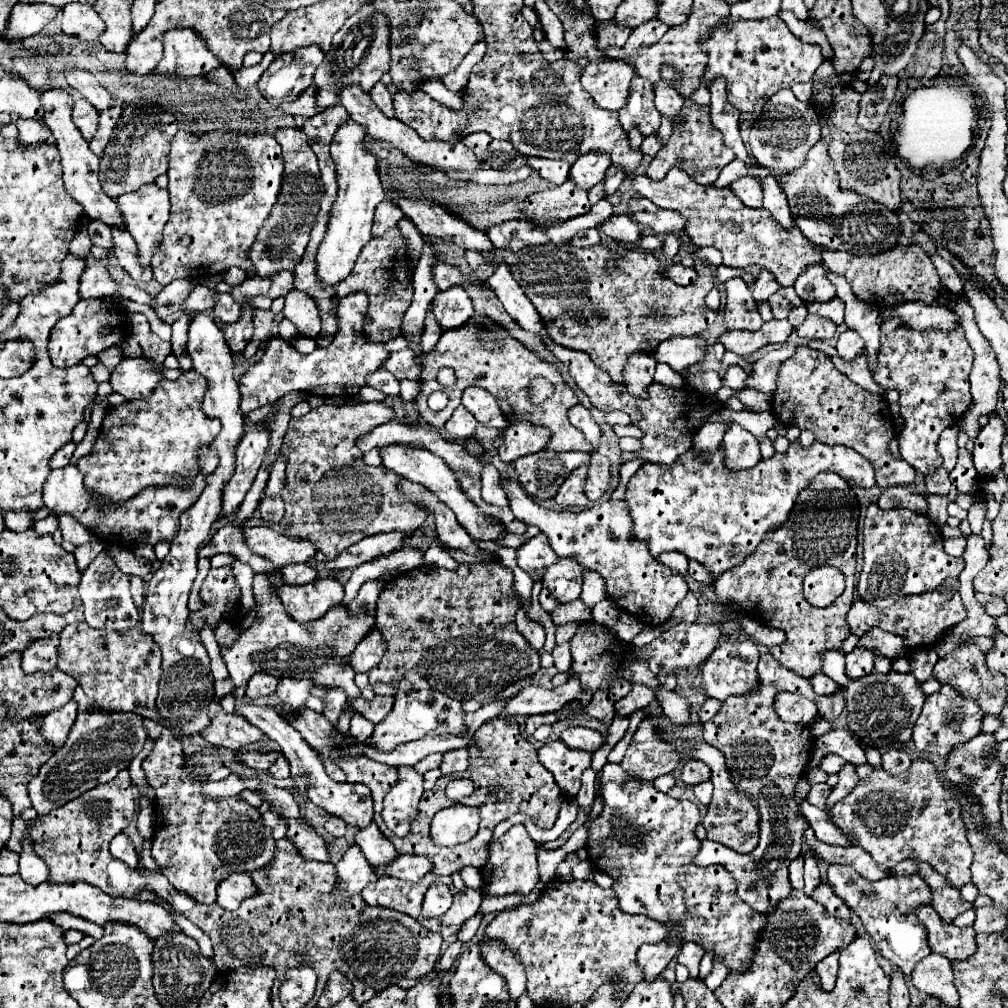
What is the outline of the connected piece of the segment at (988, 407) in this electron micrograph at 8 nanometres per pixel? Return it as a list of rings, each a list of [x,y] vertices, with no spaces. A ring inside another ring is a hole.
[[[960,300],[960,304],[946,304],[946,306],[952,308],[952,310],[960,316],[960,324],[962,324],[964,330],[966,330],[966,340],[968,340],[968,344],[970,344],[972,350],[974,350],[974,368],[972,368],[972,372],[970,372],[970,384],[972,384],[972,398],[974,398],[974,402],[972,402],[972,406],[968,408],[968,412],[966,412],[966,414],[962,416],[962,420],[960,420],[962,432],[966,432],[966,434],[970,436],[970,440],[974,440],[974,438],[978,436],[978,430],[980,430],[978,416],[982,416],[982,414],[992,414],[994,408],[996,408],[996,402],[998,402],[998,398],[1000,398],[1000,388],[1002,388],[1000,364],[998,364],[998,360],[996,360],[996,354],[994,354],[990,342],[980,334],[978,326],[976,326],[974,310],[972,310],[968,304],[962,304],[962,300]]]

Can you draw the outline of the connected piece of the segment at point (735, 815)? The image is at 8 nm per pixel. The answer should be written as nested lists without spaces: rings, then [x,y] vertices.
[[[700,744],[694,752],[692,750],[684,750],[684,756],[694,756],[698,760],[702,760],[704,764],[708,764],[712,768],[712,784],[714,784],[714,798],[708,806],[708,812],[706,812],[706,818],[702,820],[702,826],[706,828],[706,834],[708,834],[708,840],[714,840],[714,842],[720,842],[722,846],[726,848],[732,848],[734,852],[738,854],[750,854],[756,846],[758,846],[758,810],[754,806],[754,802],[744,794],[740,792],[730,774],[728,774],[728,768],[726,768],[726,762],[724,762],[724,756],[712,748],[710,744]]]

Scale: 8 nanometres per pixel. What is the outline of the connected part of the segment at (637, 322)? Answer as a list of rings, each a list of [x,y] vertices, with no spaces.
[[[528,244],[518,252],[512,252],[508,248],[494,248],[490,254],[468,250],[466,260],[470,262],[470,268],[480,280],[488,280],[494,268],[500,262],[504,262],[510,268],[514,280],[520,284],[520,288],[528,288],[528,298],[540,312],[546,332],[552,336],[552,340],[556,340],[556,344],[562,344],[566,348],[586,352],[594,360],[594,364],[604,368],[618,384],[626,384],[624,366],[630,354],[638,354],[638,352],[654,354],[654,350],[662,340],[674,334],[682,334],[682,336],[702,334],[716,320],[716,312],[704,304],[704,296],[714,286],[714,272],[707,262],[695,261],[693,267],[698,277],[688,288],[684,288],[660,276],[660,262],[656,256],[642,254],[638,250],[630,250],[624,256],[624,264],[604,270],[604,274],[582,272],[582,248],[576,248],[572,244]]]

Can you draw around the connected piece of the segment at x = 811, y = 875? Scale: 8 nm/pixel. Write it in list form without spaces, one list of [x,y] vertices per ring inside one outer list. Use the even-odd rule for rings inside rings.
[[[806,848],[804,850],[804,862],[806,862],[806,868],[804,868],[804,894],[806,896],[812,896],[812,890],[820,884],[820,872],[818,872],[818,860],[816,860],[816,854]]]

